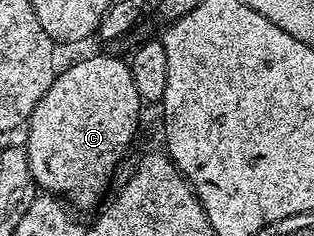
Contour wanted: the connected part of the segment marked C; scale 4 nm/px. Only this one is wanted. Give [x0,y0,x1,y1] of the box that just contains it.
[24,55,144,208]

